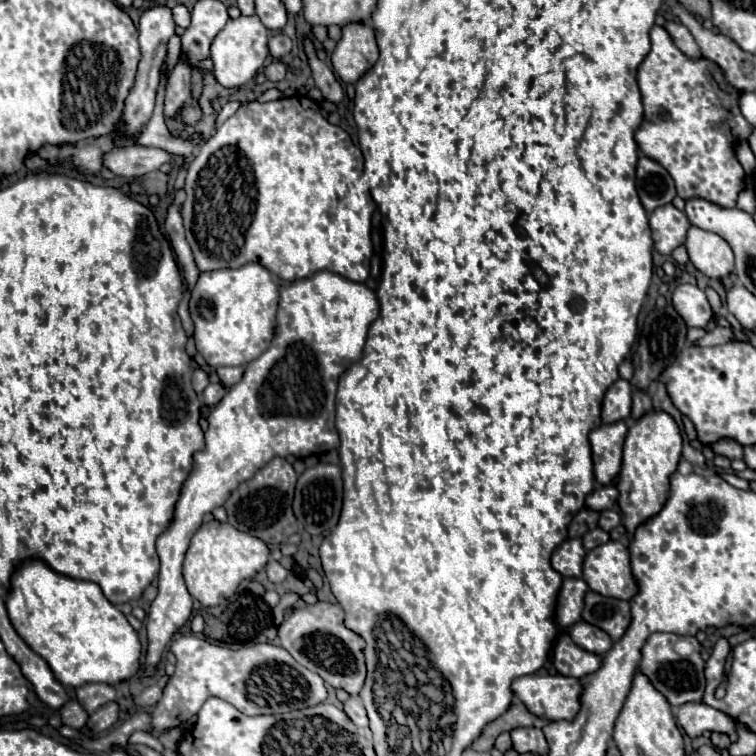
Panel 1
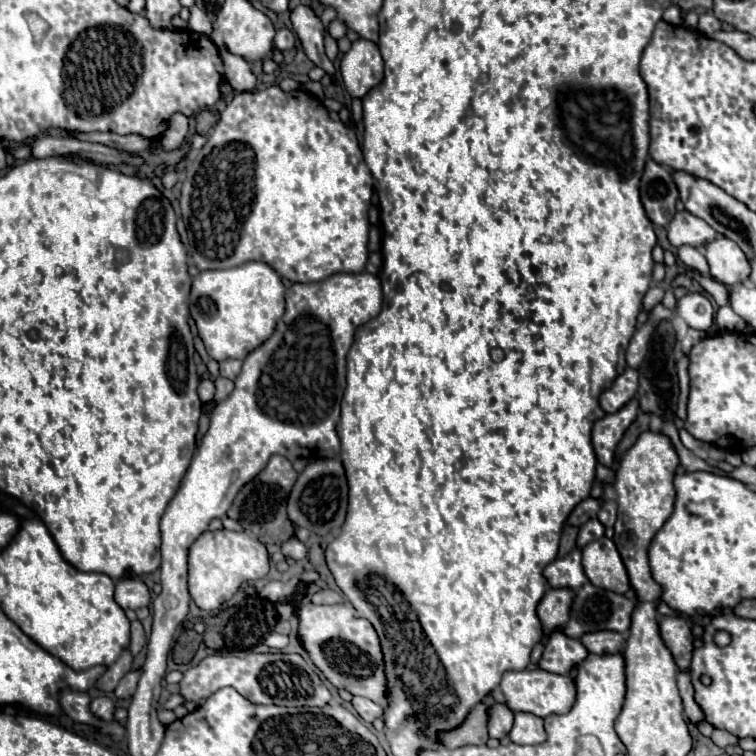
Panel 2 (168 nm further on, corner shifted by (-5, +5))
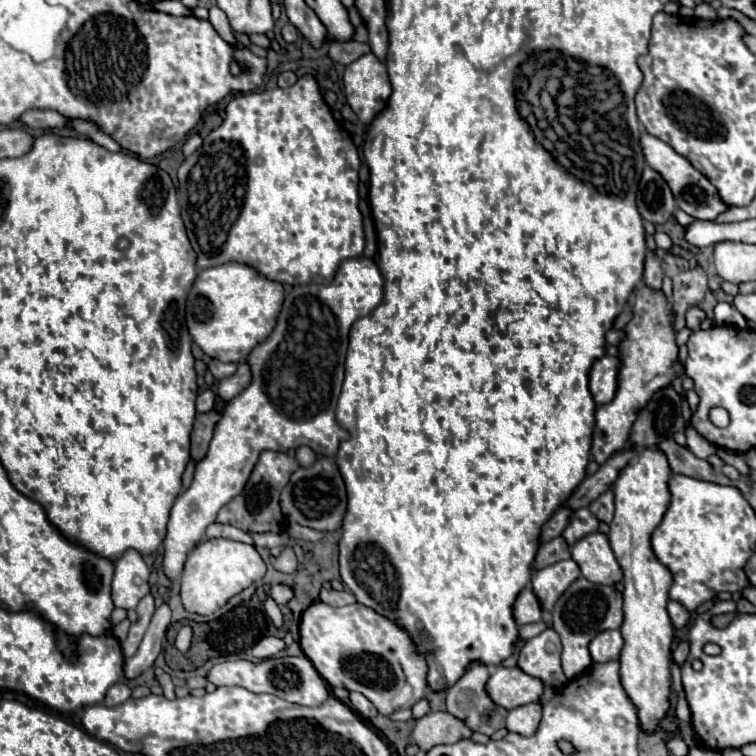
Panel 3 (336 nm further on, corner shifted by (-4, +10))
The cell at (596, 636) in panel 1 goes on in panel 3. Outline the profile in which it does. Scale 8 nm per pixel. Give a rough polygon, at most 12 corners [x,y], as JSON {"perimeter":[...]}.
{"perimeter":[[601,631],[591,643],[593,661],[617,659],[623,649],[619,631]]}

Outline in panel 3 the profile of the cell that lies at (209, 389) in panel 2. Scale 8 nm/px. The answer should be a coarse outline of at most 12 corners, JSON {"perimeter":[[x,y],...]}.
{"perimeter":[[203,389],[197,397],[197,411],[213,409],[213,389]]}

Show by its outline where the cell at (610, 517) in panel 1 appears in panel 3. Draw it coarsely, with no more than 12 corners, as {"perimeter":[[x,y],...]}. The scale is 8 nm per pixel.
{"perimeter":[[605,491],[589,505],[599,521],[613,519],[613,491]]}

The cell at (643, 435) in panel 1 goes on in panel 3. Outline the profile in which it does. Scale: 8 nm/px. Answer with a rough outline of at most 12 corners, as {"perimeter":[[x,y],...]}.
{"perimeter":[[661,449],[617,477],[621,685],[639,729],[671,711],[671,571],[651,551],[671,491]]}

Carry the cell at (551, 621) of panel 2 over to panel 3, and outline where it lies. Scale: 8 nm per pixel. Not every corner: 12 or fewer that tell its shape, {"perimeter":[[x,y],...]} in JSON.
{"perimeter":[[525,587],[513,613],[519,625],[537,623],[543,617],[541,601]]}

